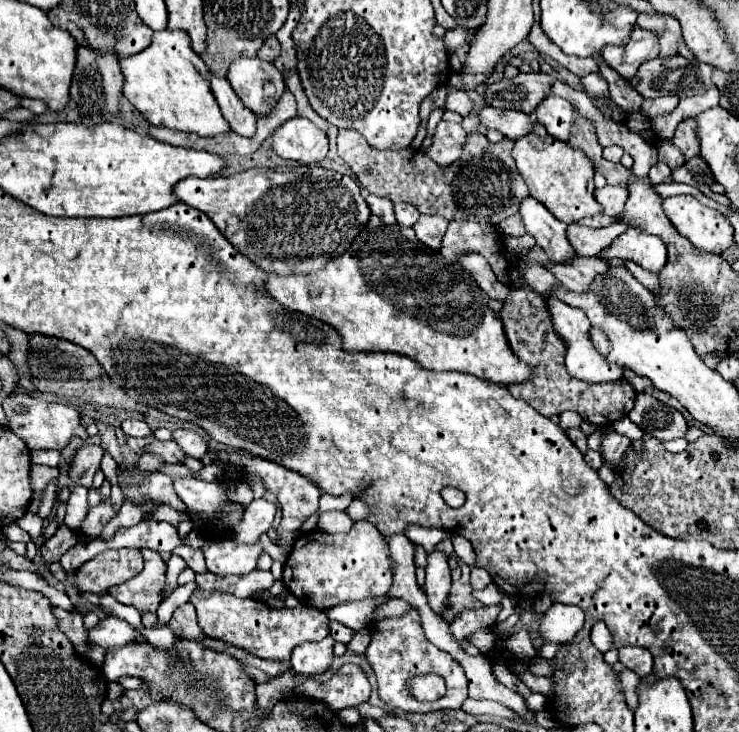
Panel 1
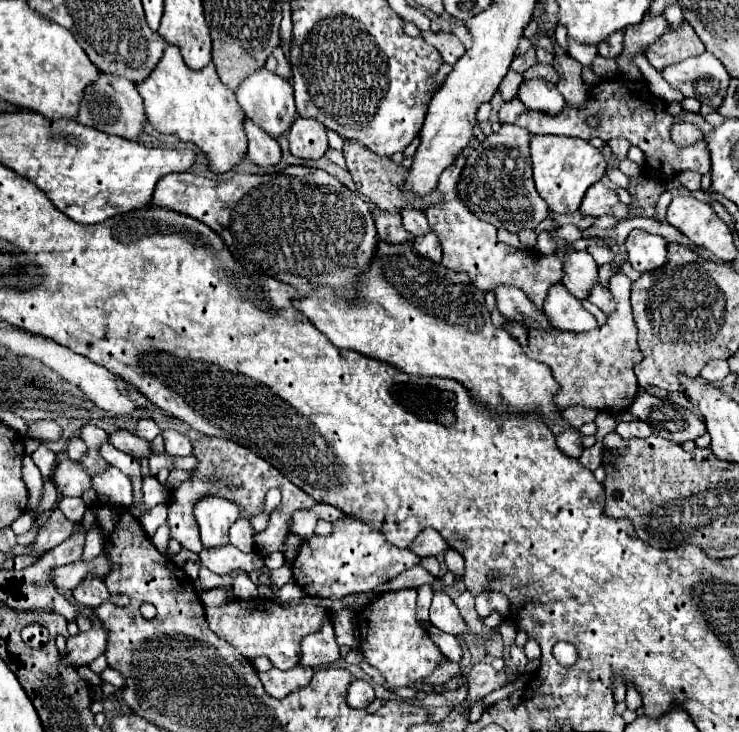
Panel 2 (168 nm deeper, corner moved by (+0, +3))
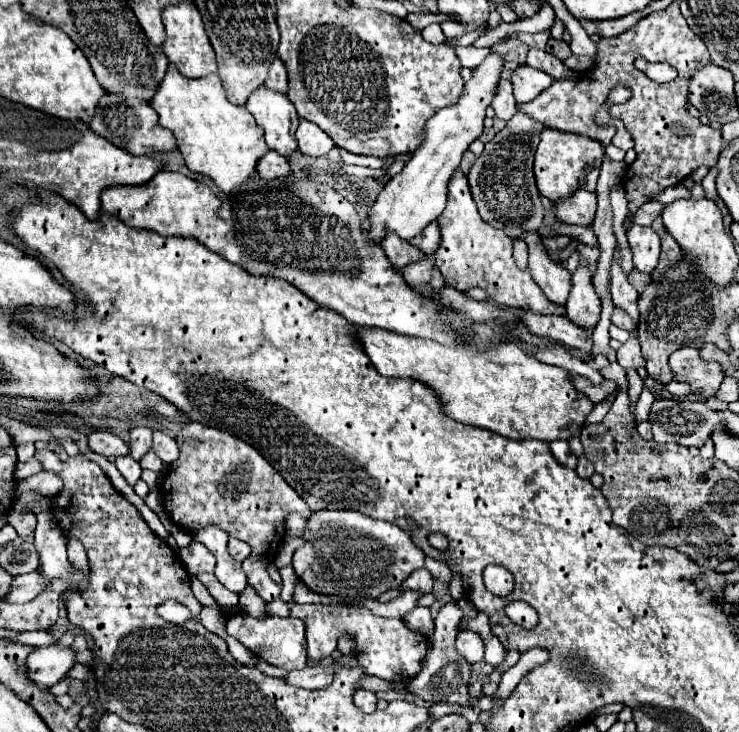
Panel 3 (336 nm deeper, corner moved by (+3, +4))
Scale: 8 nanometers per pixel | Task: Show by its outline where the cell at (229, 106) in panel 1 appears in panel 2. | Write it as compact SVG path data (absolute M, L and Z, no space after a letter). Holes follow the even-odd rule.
M246 120L246 136L248 136L248 158L258 166L276 166L282 158L282 150L278 142L260 130L252 120Z

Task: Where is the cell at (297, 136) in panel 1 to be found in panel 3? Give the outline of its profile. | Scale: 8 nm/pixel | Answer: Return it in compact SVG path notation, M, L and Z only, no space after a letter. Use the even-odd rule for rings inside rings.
M301 119L297 127L297 143L299 143L299 151L311 157L321 157L335 147L333 139L323 129L319 129L315 123L305 119Z

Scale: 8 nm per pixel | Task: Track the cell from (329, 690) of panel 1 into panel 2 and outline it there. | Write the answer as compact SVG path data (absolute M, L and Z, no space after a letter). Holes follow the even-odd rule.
M354 680L348 688L348 704L352 708L368 708L370 702L374 702L374 690L366 680Z

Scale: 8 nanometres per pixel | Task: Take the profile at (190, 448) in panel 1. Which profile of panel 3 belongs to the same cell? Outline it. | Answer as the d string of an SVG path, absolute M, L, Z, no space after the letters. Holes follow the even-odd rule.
M153 431L153 451L161 457L165 463L173 463L179 457L179 447L173 437L169 437L163 431Z

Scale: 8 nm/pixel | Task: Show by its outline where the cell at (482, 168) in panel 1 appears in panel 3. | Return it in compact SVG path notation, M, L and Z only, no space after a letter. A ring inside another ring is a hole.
M515 113L507 125L485 143L483 153L475 159L469 171L469 189L479 215L485 223L505 231L509 237L521 237L525 231L537 231L543 223L543 205L537 195L533 177L533 155L539 143L543 123L529 119L527 115Z

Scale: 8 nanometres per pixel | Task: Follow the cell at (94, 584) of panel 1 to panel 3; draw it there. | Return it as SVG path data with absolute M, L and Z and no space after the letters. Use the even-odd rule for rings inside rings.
M35 569L33 573L19 575L13 581L11 593L5 597L5 601L9 601L9 603L27 603L27 601L35 599L49 583L51 581L39 569Z

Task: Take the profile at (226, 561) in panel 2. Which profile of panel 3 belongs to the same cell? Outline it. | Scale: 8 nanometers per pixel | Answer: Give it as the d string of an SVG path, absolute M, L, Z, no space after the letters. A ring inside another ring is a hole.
M193 541L189 547L181 549L179 557L191 575L197 575L199 571L213 571L215 569L213 555L209 553L209 549L205 545L201 545L197 541Z

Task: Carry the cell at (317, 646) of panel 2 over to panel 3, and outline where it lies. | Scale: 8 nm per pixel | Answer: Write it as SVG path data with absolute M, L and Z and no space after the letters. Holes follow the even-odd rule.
M293 605L291 615L303 619L307 635L307 657L321 661L335 651L337 639L347 633L355 639L355 655L359 665L365 667L367 675L381 677L385 681L411 679L421 671L421 663L429 651L425 635L411 631L403 619L387 619L373 615L367 607L345 607L345 605Z

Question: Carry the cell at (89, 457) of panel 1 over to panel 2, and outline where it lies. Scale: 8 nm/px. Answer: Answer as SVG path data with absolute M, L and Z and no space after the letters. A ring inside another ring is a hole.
M64 460L56 466L52 482L62 496L82 496L88 488L92 488L88 472L82 470L82 466L72 460Z

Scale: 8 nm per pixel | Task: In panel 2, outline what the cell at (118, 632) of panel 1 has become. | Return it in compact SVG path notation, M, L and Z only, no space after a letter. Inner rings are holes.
M102 626L88 632L70 636L66 642L66 656L62 656L64 666L86 666L96 660L106 650L106 632Z

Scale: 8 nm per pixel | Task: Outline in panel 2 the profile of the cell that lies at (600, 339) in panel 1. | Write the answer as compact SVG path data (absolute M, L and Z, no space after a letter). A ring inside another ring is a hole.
M618 272L610 278L610 292L614 294L618 306L616 314L608 316L606 326L598 326L590 332L546 332L528 328L514 320L510 320L510 324L506 326L508 334L518 340L526 356L550 366L554 380L560 384L560 392L554 400L560 408L586 406L610 414L618 414L620 410L626 412L630 408L638 390L634 366L644 360L636 342L638 330L630 306L630 288L632 280L626 274Z

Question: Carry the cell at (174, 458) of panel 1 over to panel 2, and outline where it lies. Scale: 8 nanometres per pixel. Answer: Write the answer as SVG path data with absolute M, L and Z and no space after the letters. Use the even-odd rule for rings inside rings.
M116 430L108 435L108 442L120 452L126 452L134 458L142 458L142 456L150 456L150 444L126 430Z

